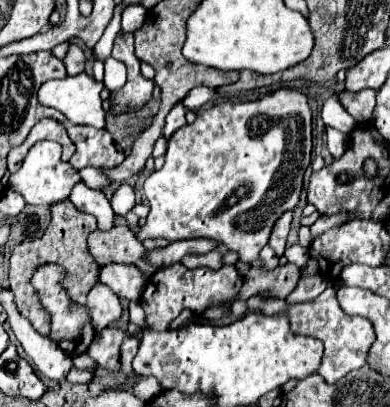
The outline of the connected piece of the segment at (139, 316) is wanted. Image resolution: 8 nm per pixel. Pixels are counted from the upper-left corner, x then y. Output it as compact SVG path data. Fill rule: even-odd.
M130 301L129 303L129 318L133 323L146 323L145 312L140 305L139 301Z

